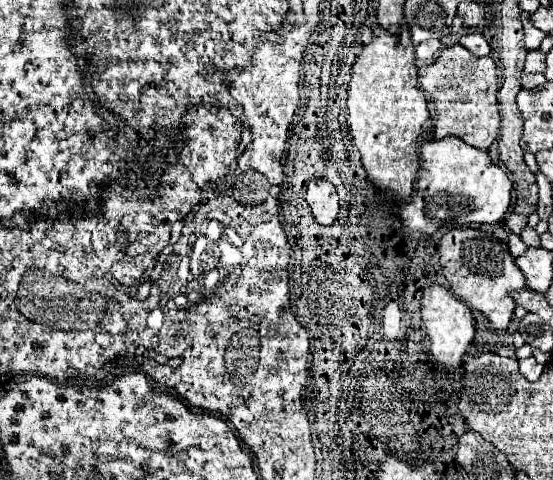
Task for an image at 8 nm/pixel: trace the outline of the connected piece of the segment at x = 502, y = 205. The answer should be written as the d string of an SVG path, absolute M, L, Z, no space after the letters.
M445 137L445 139L439 139L437 143L423 145L415 193L411 195L409 203L405 201L401 205L401 219L407 223L407 229L421 231L427 235L435 233L445 223L455 223L459 227L467 227L473 223L497 223L503 219L503 215L511 205L511 189L513 189L513 183L507 177L507 173L499 165L495 165L485 151L467 145L463 139Z

